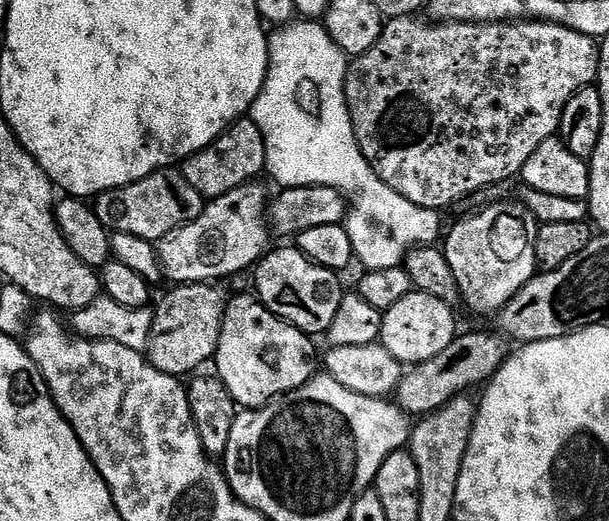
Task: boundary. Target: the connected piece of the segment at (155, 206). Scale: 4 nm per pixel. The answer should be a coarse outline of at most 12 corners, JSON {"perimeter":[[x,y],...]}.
{"perimeter":[[164,174],[96,196],[102,227],[146,241],[172,236],[185,207]]}

